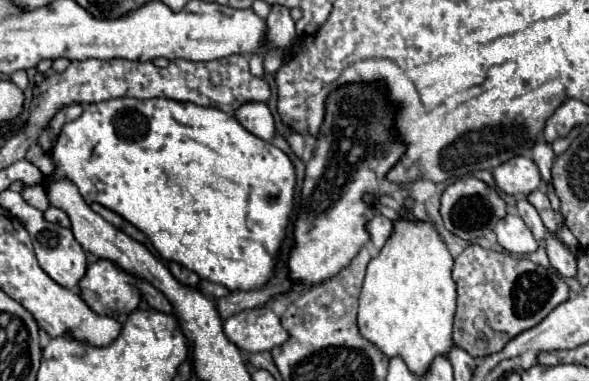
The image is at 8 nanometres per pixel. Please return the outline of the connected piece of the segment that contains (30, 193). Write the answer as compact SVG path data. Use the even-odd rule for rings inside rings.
M32 185L32 187L24 187L22 191L20 191L20 195L22 195L22 199L28 203L28 205L32 205L32 207L36 207L36 209L40 209L40 211L46 211L48 209L48 195L46 195L46 191L40 187L40 185Z

